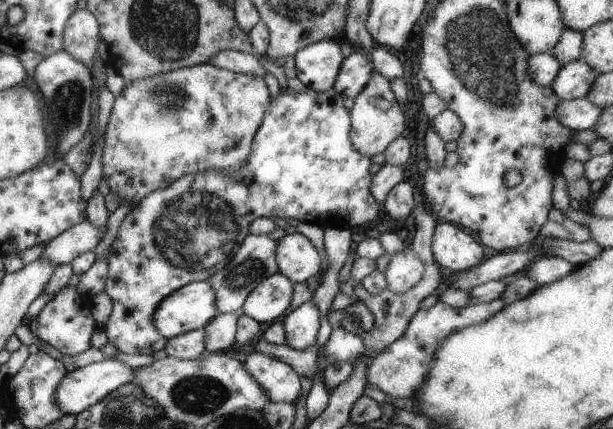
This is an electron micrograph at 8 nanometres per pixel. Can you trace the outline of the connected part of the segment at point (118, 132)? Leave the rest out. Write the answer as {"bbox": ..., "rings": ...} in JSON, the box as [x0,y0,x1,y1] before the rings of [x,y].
{"bbox":[101,64,273,208],"rings":[[[210,64],[177,69],[126,83],[123,92],[113,103],[101,157],[103,176],[110,191],[117,193],[121,204],[129,203],[133,208],[149,193],[167,187],[183,175],[207,169],[243,167],[271,101],[273,99],[264,79],[232,73]]]}

